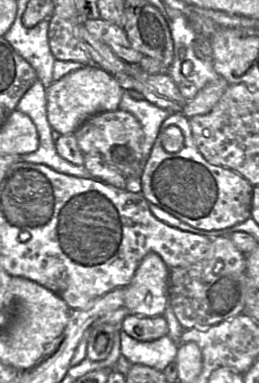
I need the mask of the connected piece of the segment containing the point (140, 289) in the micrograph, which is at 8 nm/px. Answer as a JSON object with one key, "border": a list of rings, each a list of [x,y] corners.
{"border":[[[148,253],[139,263],[131,282],[124,288],[124,307],[129,314],[163,316],[168,304],[169,276],[169,268],[162,258],[157,253]]]}

